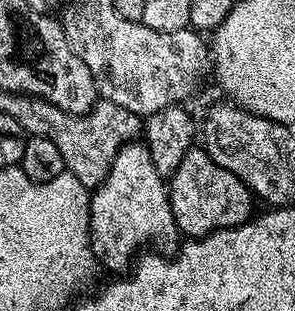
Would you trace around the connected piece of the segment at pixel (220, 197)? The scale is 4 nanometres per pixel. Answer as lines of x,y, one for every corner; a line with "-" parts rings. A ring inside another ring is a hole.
203,146
186,150
182,162
178,162
178,170
174,170
167,185
168,201
176,219
176,227
185,237
208,236
211,232
244,224
254,215
251,190
237,176
230,174
230,170
222,170
222,166
210,158

